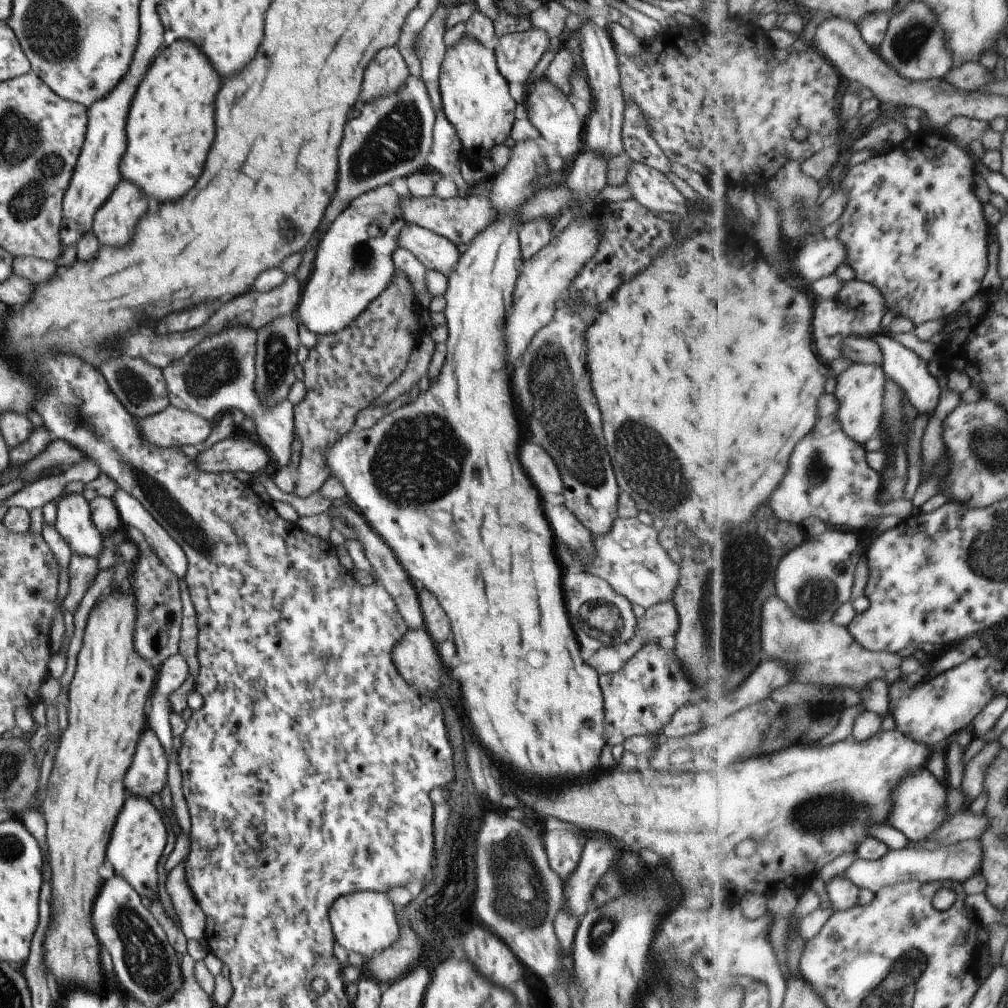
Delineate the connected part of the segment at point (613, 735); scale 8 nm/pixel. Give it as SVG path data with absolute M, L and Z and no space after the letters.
M659 642L642 645L642 648L632 656L625 667L614 674L600 675L600 688L604 698L604 730L608 745L622 744L624 740L638 734L656 734L672 720L676 710L688 704L704 707L709 702L708 690L698 686L690 674L686 674L682 662L678 662L676 650L669 652Z

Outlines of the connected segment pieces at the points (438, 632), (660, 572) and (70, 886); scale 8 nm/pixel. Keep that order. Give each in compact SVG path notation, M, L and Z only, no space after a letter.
M415 584L417 594L420 600L420 608L424 614L424 627L430 634L434 643L438 646L447 638L446 634L450 632L450 622L446 618L446 612L442 610L442 606L438 604L438 598L423 585Z
M618 517L612 522L608 534L592 534L596 556L584 566L576 566L606 580L618 594L628 597L631 603L640 604L645 609L658 606L662 602L670 602L680 582L680 566L668 556L667 550L662 548L658 533L656 528L640 522L638 517Z
M132 586L121 587L118 590L111 590L109 594L103 594L99 597L96 604L90 611L85 627L85 632L82 641L82 647L77 656L76 671L74 677L67 691L68 694L68 728L62 732L60 736L60 742L58 742L58 748L56 748L56 758L54 758L54 768L52 768L52 774L48 778L48 788L46 788L46 798L44 798L44 820L46 820L46 846L48 846L48 866L52 870L52 914L50 914L50 924L48 924L48 930L44 934L44 948L50 948L50 950L44 950L44 966L48 970L48 974L52 974L58 982L58 986L62 988L84 988L84 990L98 990L102 984L104 984L104 972L102 972L102 966L100 966L100 944L98 944L98 938L94 932L92 924L92 911L94 901L100 892L103 885L103 878L98 872L98 868L104 864L104 854L106 854L106 846L108 846L108 838L110 838L110 832L114 828L114 820L116 816L120 814L122 807L124 806L124 800L126 800L126 794L124 794L124 786L122 786L122 778L130 766L130 760L132 760L132 754L134 754L134 748L138 746L138 736L140 732L144 731L147 727L146 719L146 703L154 690L154 683L158 674L158 671L150 666L150 662L146 662L142 656L138 656L138 652L134 650L134 630L136 630L136 621L138 620L138 612L136 607L136 598L134 592L132 592Z

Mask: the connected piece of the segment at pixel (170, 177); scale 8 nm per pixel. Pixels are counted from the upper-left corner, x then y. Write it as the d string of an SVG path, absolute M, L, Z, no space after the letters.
M178 40L170 48L162 50L151 62L144 80L140 82L126 120L126 154L122 156L122 179L134 182L146 196L154 196L158 202L176 202L194 186L202 174L206 154L214 140L214 98L220 88L220 78L208 64L204 54L190 42Z

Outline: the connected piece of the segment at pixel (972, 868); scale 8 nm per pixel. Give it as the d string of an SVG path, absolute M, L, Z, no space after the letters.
M968 840L938 850L891 850L886 856L876 860L858 859L852 868L845 872L848 880L854 881L860 888L868 888L876 893L886 886L905 886L912 880L931 884L936 880L955 880L959 884L974 878L985 863L985 850L982 840Z

